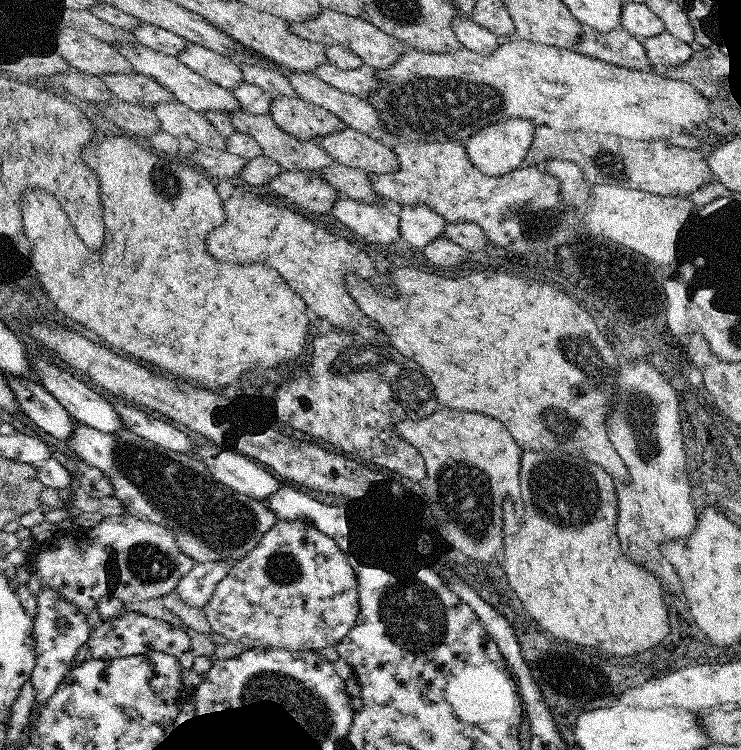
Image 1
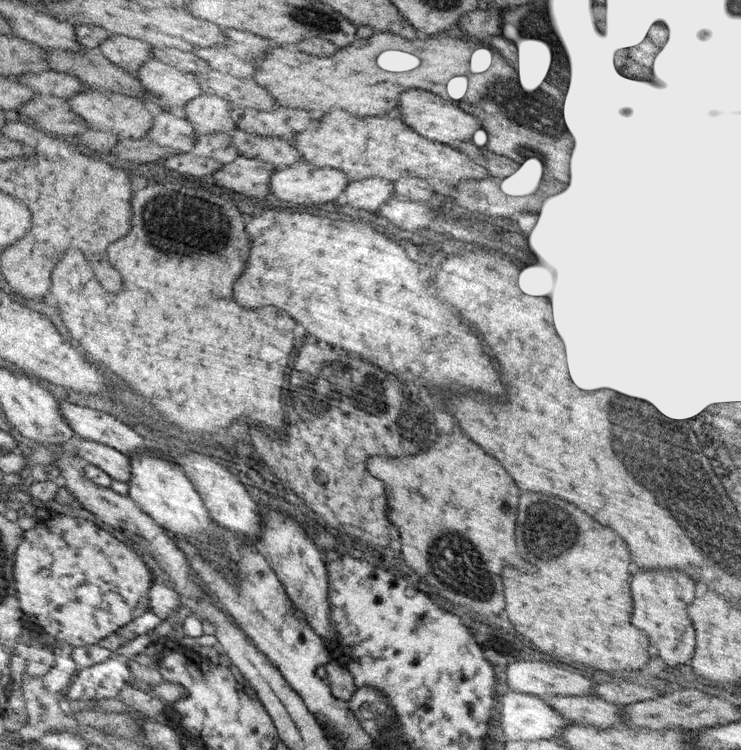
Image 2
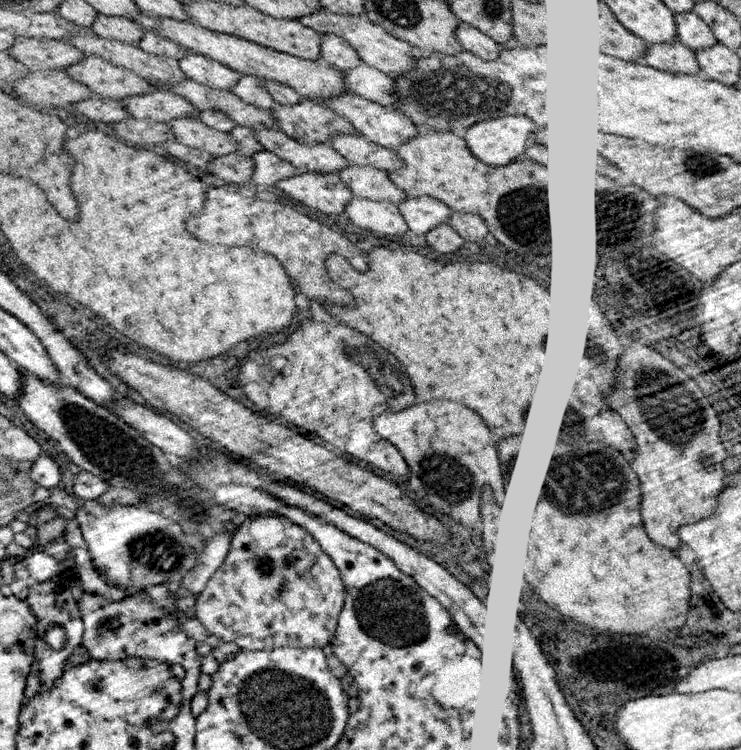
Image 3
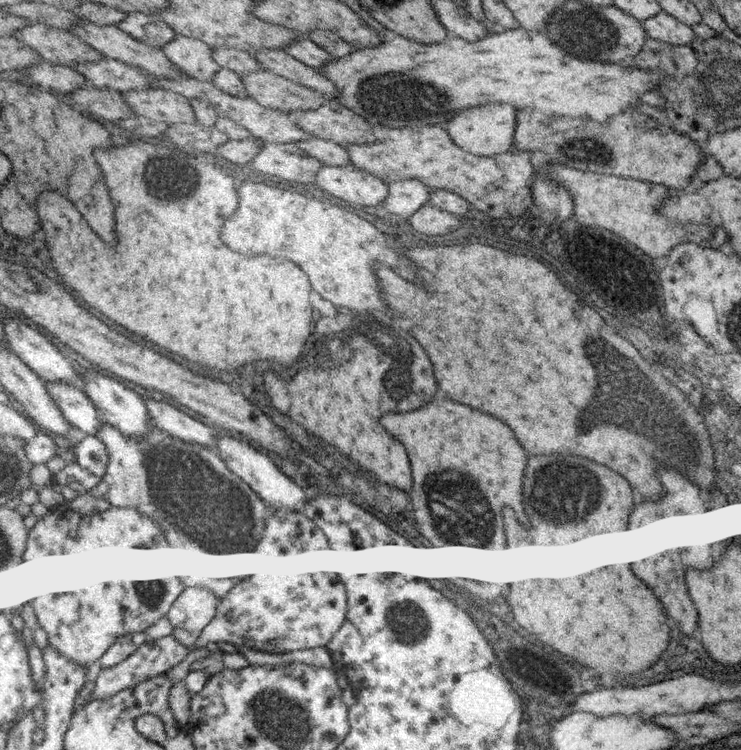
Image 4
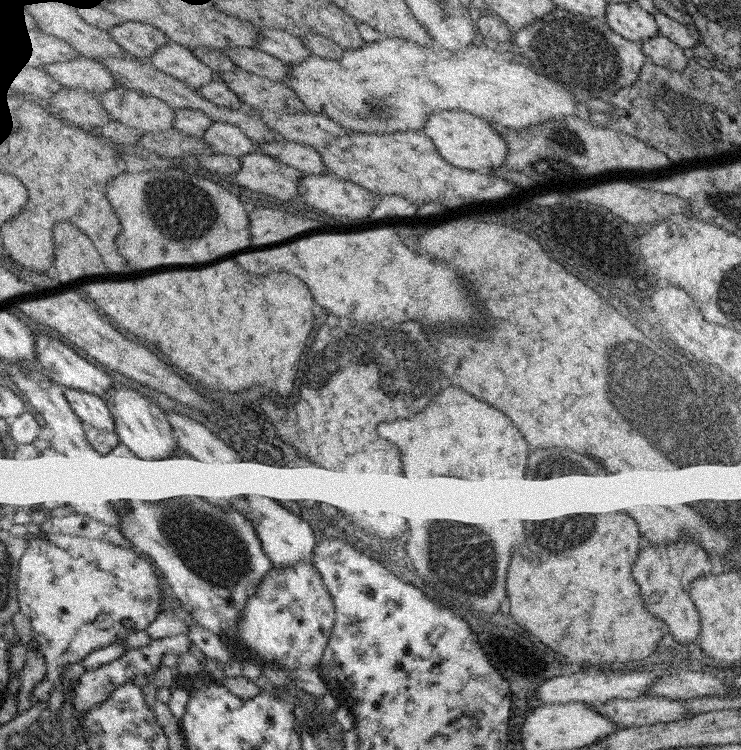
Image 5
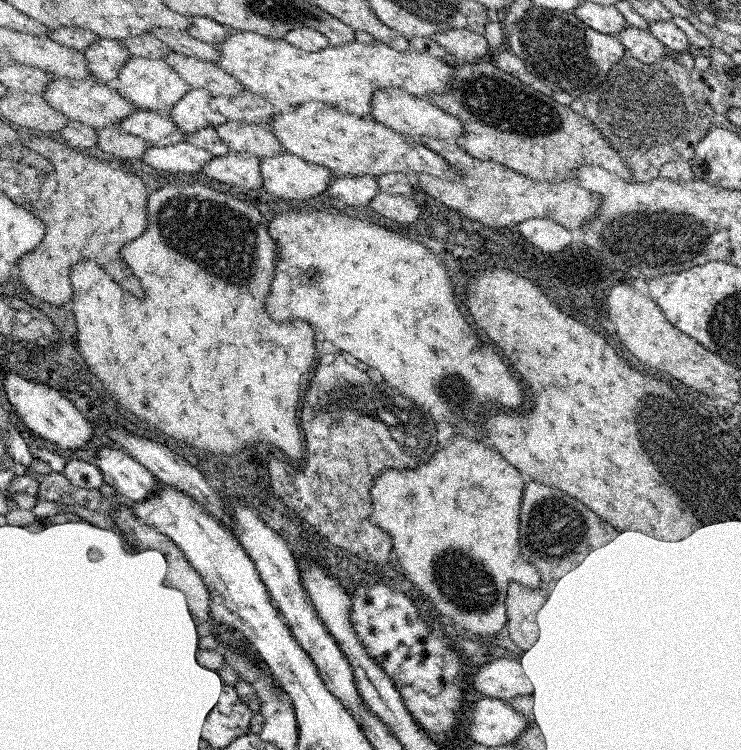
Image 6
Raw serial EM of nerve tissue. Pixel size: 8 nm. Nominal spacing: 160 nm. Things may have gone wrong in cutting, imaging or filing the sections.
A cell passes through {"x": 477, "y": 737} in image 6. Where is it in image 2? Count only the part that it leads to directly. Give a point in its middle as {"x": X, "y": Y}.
{"x": 525, "y": 717}

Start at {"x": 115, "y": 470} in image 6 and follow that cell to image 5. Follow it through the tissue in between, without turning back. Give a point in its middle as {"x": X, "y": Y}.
{"x": 92, "y": 410}

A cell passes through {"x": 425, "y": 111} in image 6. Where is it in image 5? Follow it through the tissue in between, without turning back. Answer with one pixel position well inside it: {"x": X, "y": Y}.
{"x": 464, "y": 140}

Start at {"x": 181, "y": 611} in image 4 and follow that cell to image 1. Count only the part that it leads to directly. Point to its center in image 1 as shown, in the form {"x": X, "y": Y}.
{"x": 196, "y": 589}

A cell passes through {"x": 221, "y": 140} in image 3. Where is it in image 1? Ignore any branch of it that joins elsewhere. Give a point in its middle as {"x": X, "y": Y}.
{"x": 178, "y": 120}

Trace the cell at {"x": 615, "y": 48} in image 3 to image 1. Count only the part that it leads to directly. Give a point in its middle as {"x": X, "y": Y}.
{"x": 541, "y": 18}

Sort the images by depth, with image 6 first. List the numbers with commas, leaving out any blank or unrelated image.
6, 2, 5, 4, 1, 3

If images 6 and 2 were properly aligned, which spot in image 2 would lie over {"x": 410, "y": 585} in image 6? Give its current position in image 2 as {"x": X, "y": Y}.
{"x": 408, "y": 586}

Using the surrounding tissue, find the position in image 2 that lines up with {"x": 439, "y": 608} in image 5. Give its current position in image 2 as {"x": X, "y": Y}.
{"x": 438, "y": 594}

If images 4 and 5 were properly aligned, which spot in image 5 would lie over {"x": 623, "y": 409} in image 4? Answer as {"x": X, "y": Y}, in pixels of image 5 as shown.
{"x": 621, "y": 391}

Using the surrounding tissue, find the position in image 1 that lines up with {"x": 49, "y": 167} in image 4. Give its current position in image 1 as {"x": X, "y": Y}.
{"x": 45, "y": 184}

